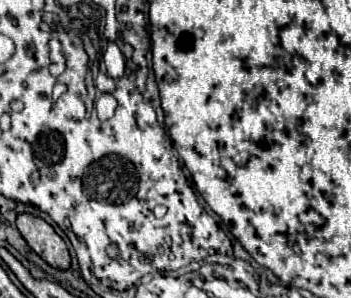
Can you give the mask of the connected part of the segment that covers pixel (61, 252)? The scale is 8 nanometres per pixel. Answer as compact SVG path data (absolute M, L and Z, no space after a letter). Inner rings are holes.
M18 214L16 226L28 246L42 256L50 266L66 270L70 268L70 254L66 242L56 234L56 230L42 218L32 214Z

